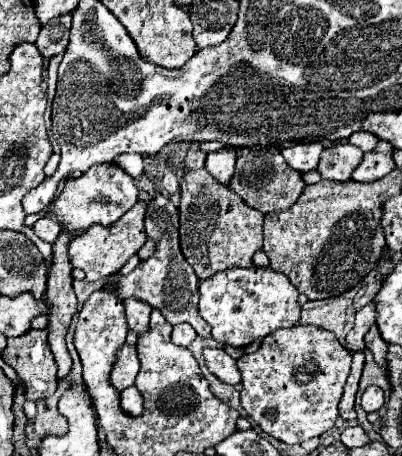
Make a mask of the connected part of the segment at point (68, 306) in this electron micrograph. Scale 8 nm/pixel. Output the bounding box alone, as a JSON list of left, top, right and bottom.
[44,232,80,378]

